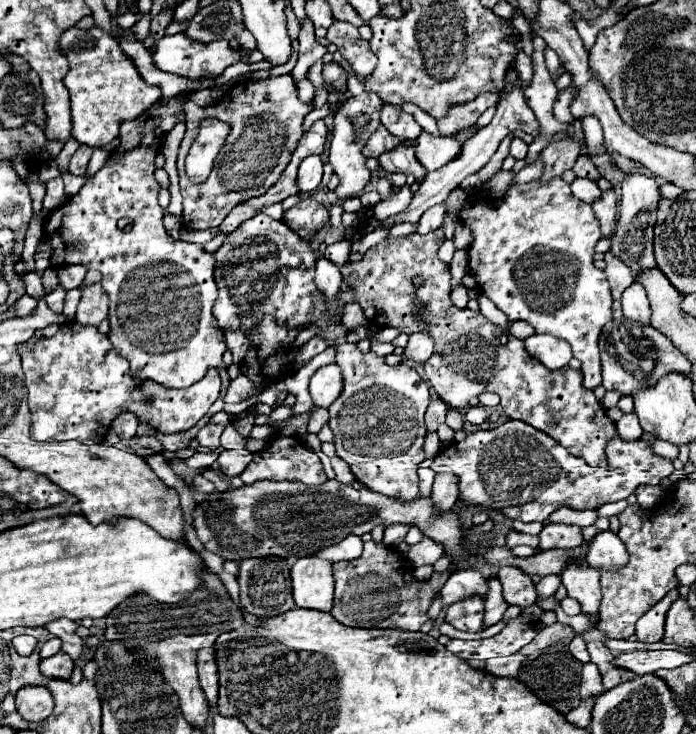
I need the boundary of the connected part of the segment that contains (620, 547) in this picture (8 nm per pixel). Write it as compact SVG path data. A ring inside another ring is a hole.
M603 530L603 532L595 534L593 540L589 542L589 550L585 554L585 560L589 560L591 566L597 566L597 570L623 566L627 562L627 558L629 558L629 554L625 550L625 544L611 530Z

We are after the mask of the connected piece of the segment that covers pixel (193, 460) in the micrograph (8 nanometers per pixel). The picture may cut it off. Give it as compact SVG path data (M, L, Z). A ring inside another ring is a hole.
M213 450L213 452L195 452L189 460L185 460L187 462L187 466L191 466L191 468L201 468L201 470L205 470L205 468L211 468L213 464L215 464L215 460L217 460L217 456L221 454L221 450Z

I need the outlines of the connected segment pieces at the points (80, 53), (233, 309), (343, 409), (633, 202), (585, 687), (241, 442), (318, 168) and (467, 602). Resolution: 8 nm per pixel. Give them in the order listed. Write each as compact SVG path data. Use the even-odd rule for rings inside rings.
M99 28L67 30L59 40L71 70L65 76L65 86L71 94L71 134L91 148L105 146L119 136L123 120L135 120L159 102L161 90L145 84L137 74L133 60L125 56L119 42Z
M265 214L249 218L229 234L229 240L215 252L215 258L217 262L237 262L217 268L219 296L213 306L213 316L223 330L251 332L265 316L273 316L275 322L285 328L303 328L307 324L317 324L327 314L327 298L313 282L315 254L311 250L311 244L281 220L273 220Z
M329 322L325 340L337 348L335 362L341 366L345 380L341 396L329 406L329 426L335 432L337 456L347 462L365 488L411 502L419 496L417 466L425 460L423 416L431 402L429 386L411 366L387 366L373 352L363 354L355 344L349 344L345 336L347 328L341 322Z
M639 172L625 174L621 190L623 190L621 212L619 212L611 252L617 258L621 258L633 270L633 274L637 274L643 268L653 268L655 266L655 258L653 258L653 226L655 226L657 204L661 200L661 194L659 194L657 180L651 178L651 176L639 174Z
M583 664L583 674L581 674L581 698L589 696L599 696L603 692L601 684L601 674L597 666L593 664Z
M231 424L225 426L225 430L223 430L223 434L221 434L221 448L225 450L242 449L245 448L245 442L247 442L247 440L245 440Z
M311 154L307 156L301 166L299 166L299 174L297 174L297 184L301 192L313 192L319 184L321 184L321 176L323 176L323 162L321 156Z
M475 594L475 596L469 596L449 606L445 614L445 622L449 622L451 626L463 632L481 632L485 628L483 614L485 614L483 598Z

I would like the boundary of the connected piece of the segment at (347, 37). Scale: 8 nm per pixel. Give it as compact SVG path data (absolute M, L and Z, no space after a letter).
M333 22L325 38L339 48L339 52L351 64L355 74L369 76L375 70L375 54L369 50L369 44L359 38L357 28L349 26L349 22Z

